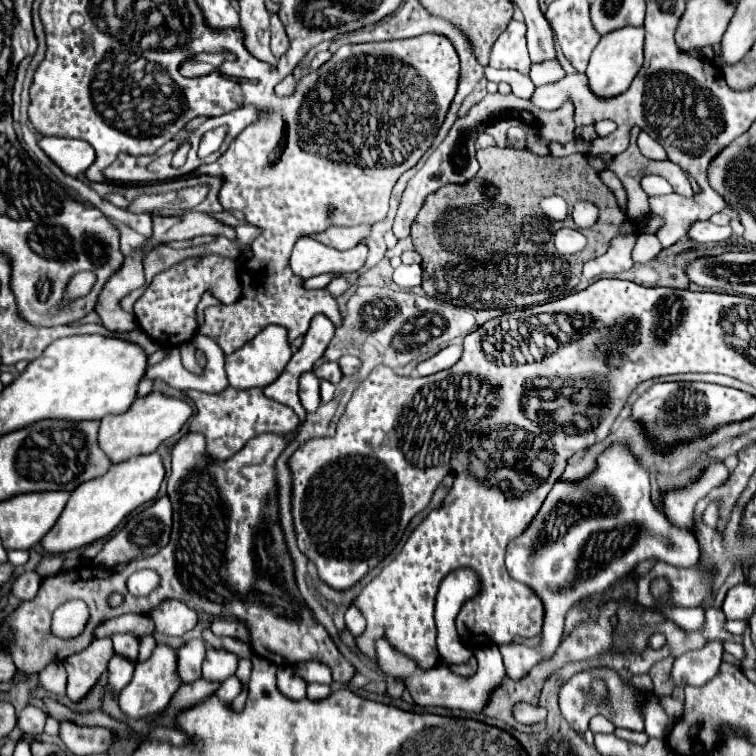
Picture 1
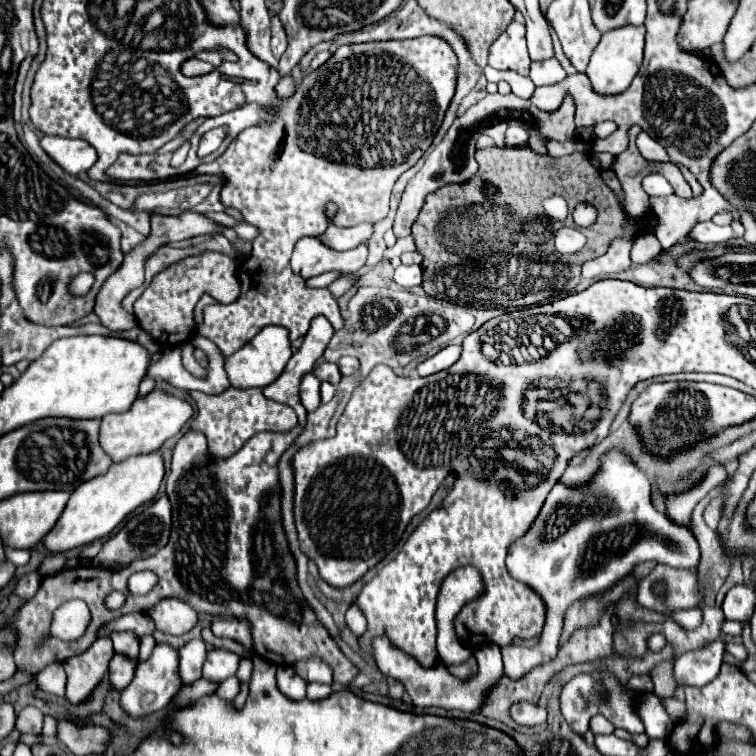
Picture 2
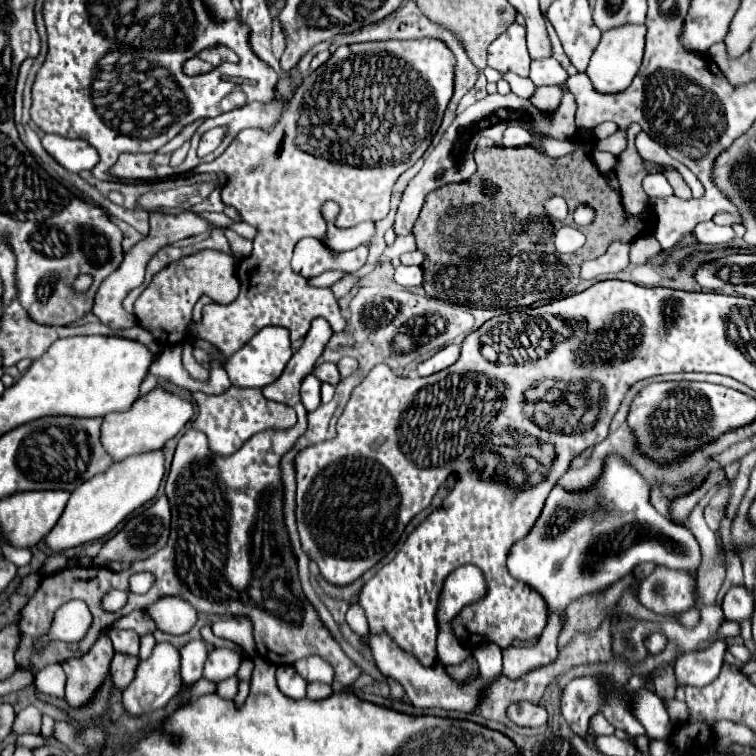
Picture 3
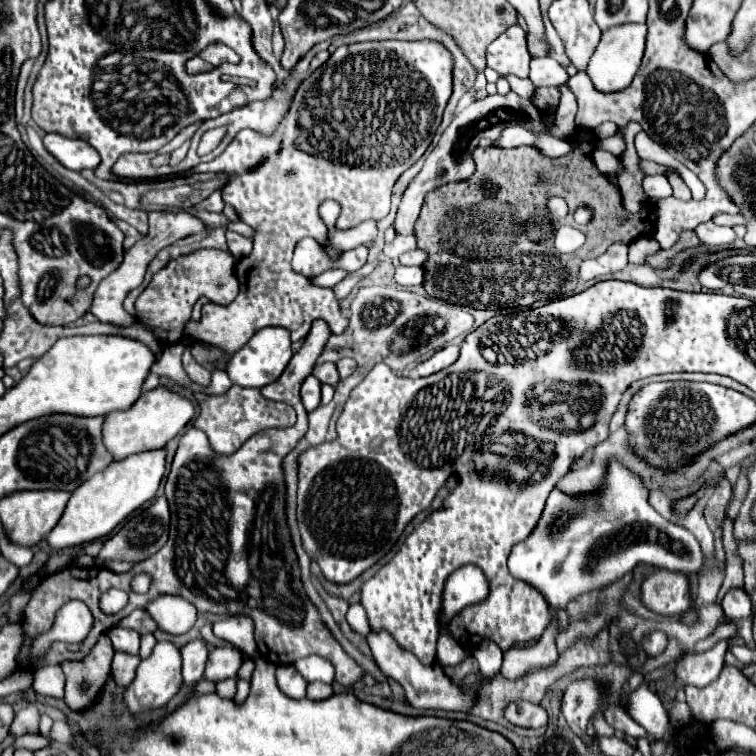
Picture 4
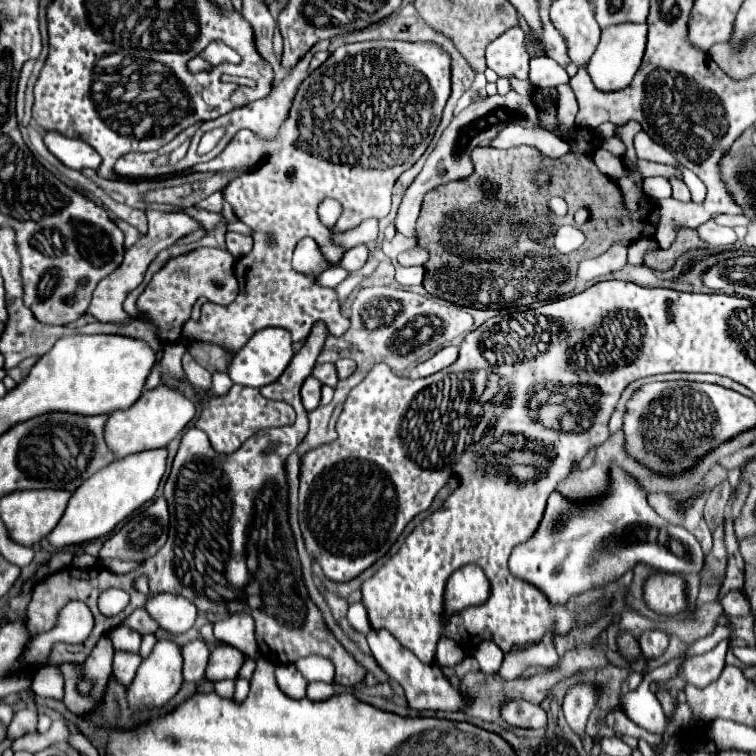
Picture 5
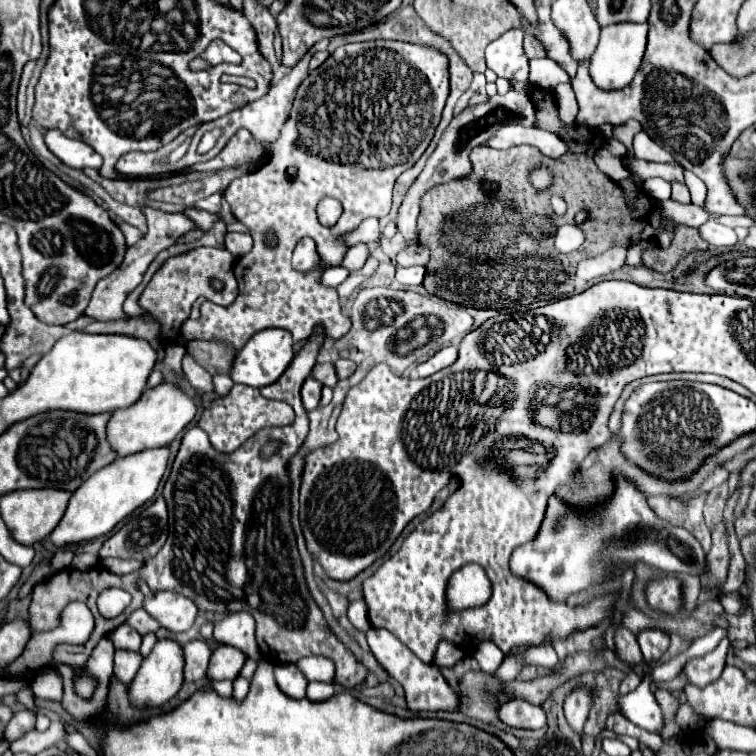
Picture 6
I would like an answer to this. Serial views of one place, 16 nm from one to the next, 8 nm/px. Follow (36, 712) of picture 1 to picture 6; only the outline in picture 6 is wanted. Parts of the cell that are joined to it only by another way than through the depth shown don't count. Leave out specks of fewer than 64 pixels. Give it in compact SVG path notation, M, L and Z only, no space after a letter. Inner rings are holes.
M26 708L26 710L20 710L20 712L16 712L12 716L4 738L12 742L18 736L22 736L24 732L32 732L32 730L36 730L36 710L34 708Z

